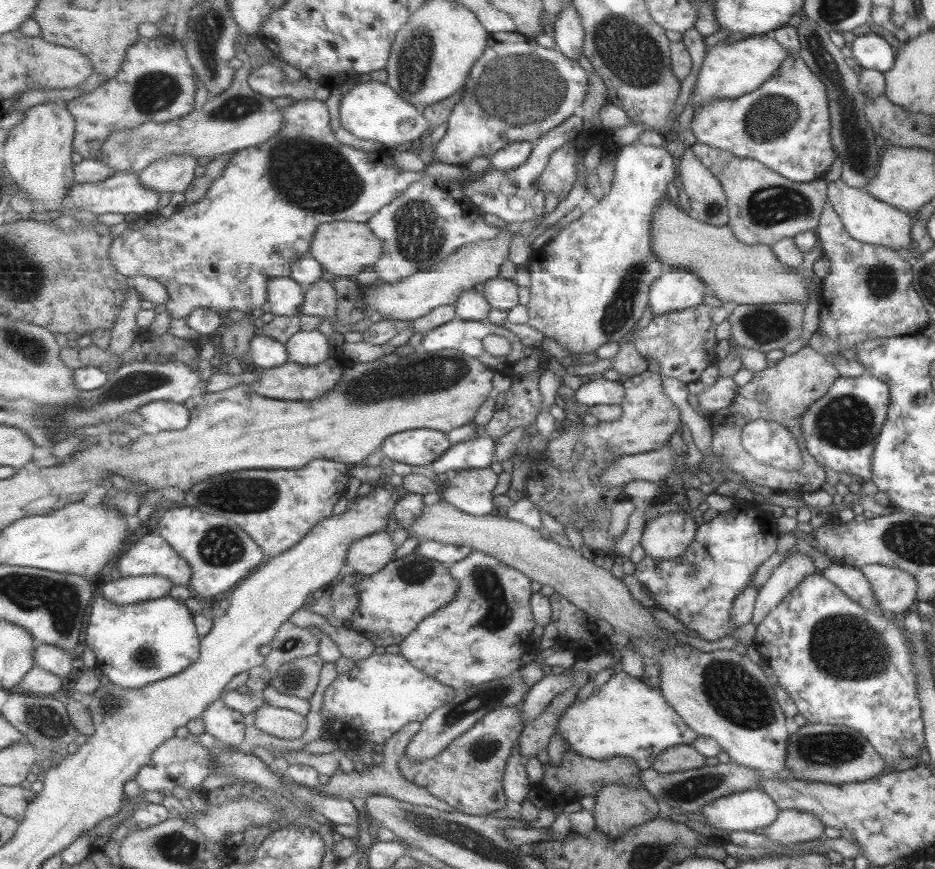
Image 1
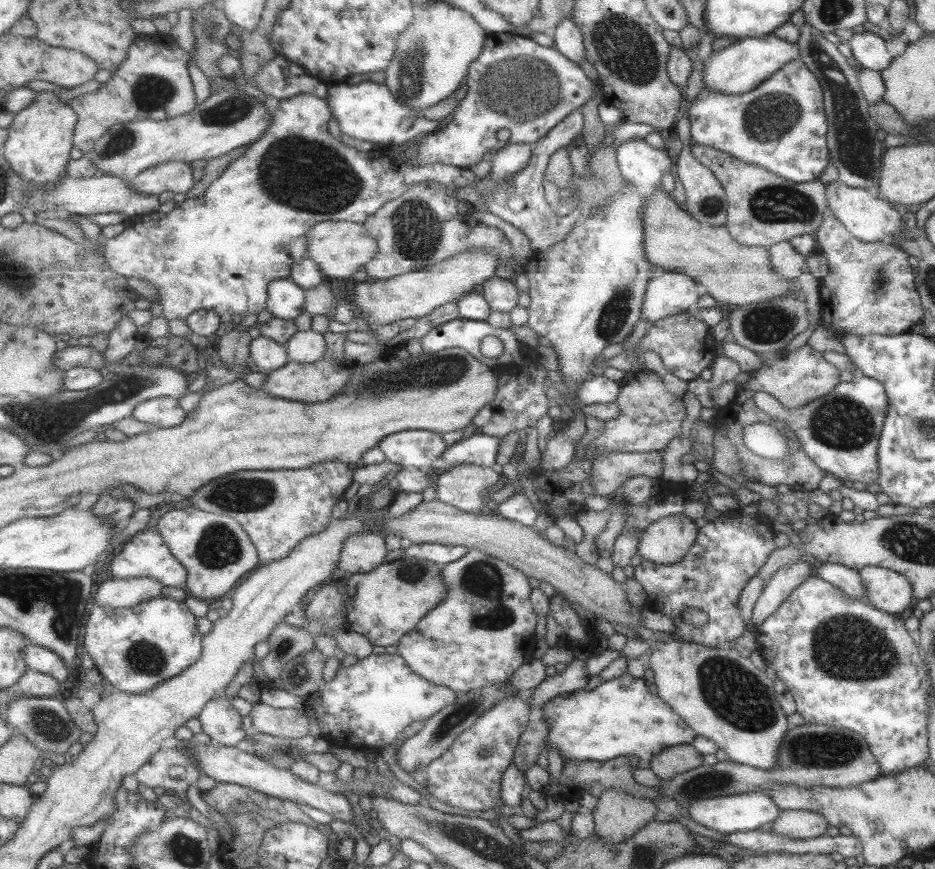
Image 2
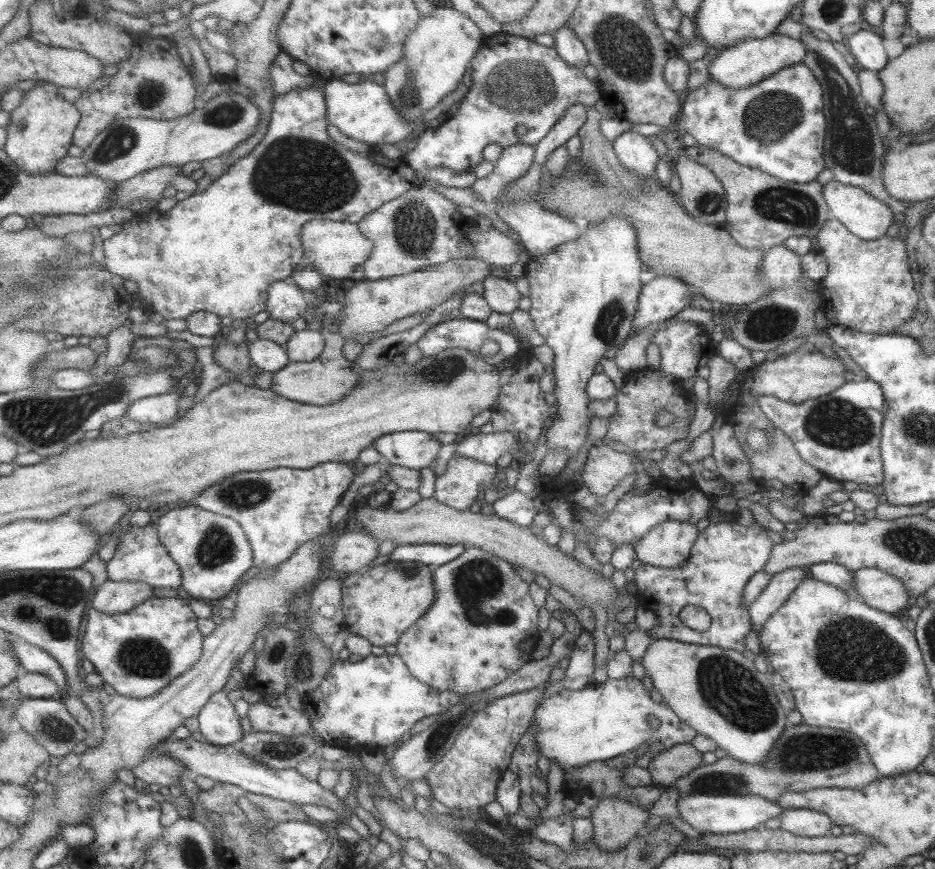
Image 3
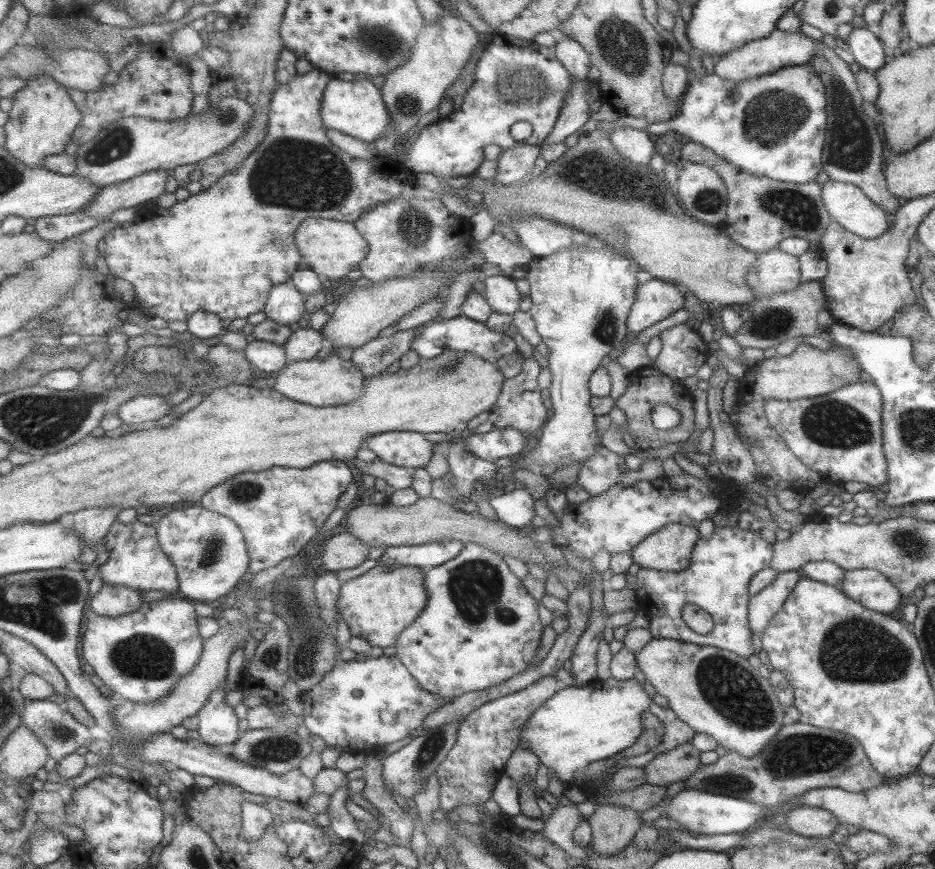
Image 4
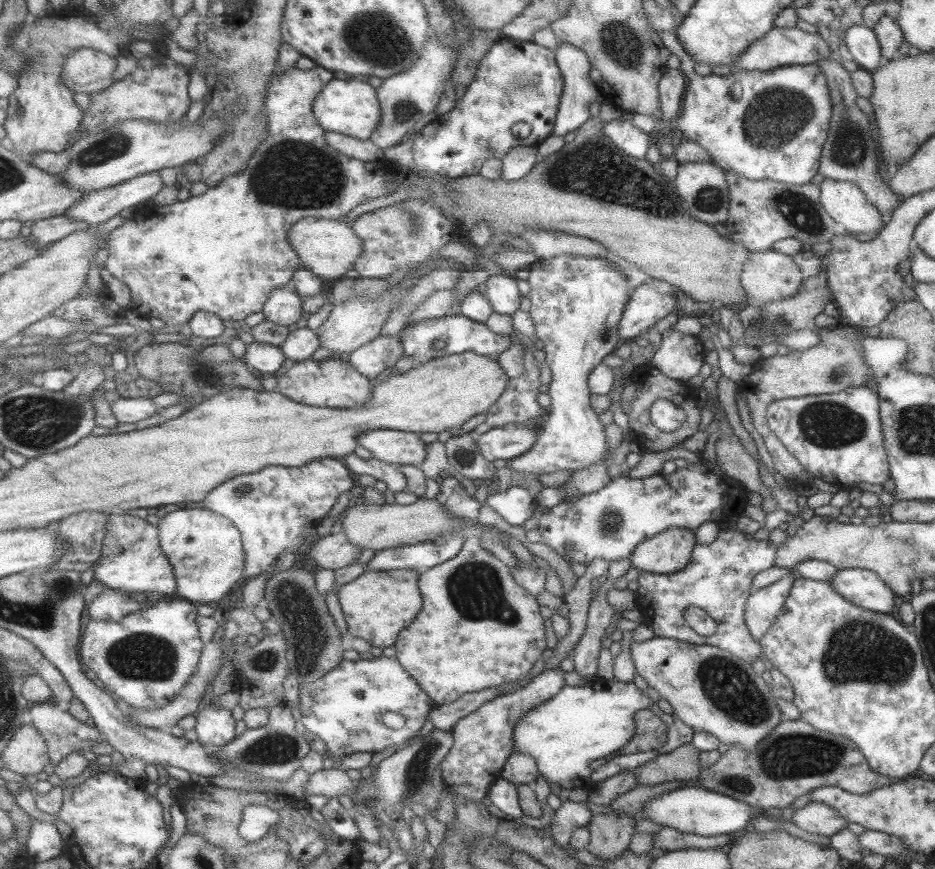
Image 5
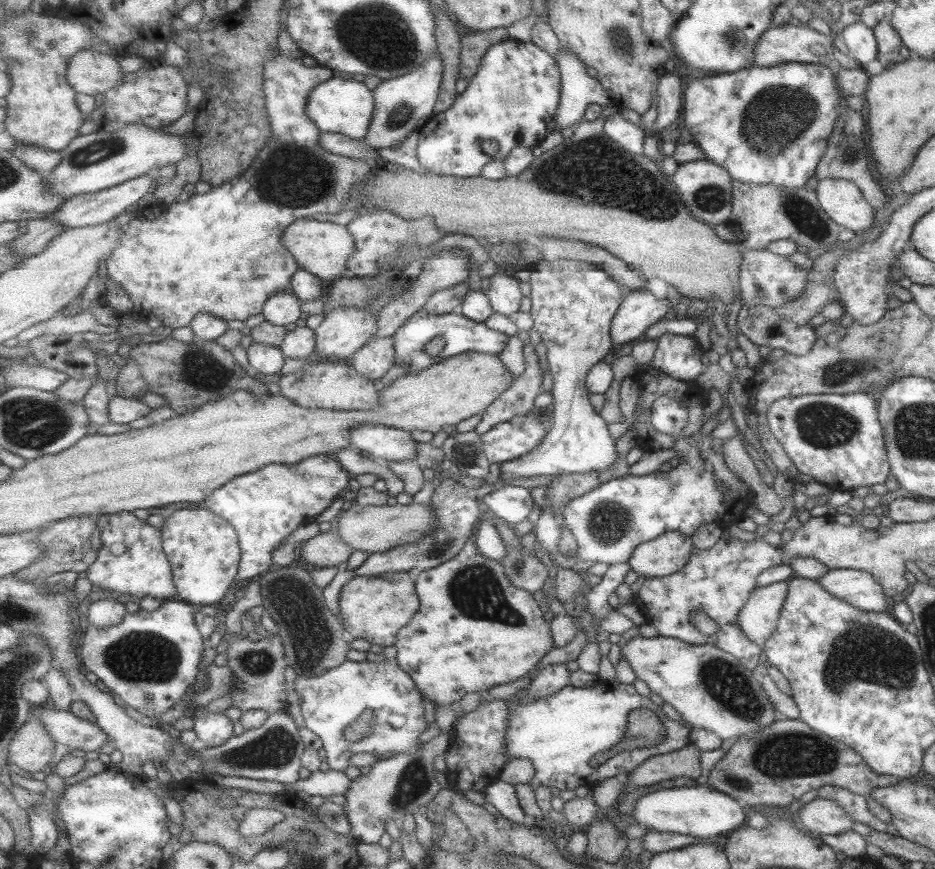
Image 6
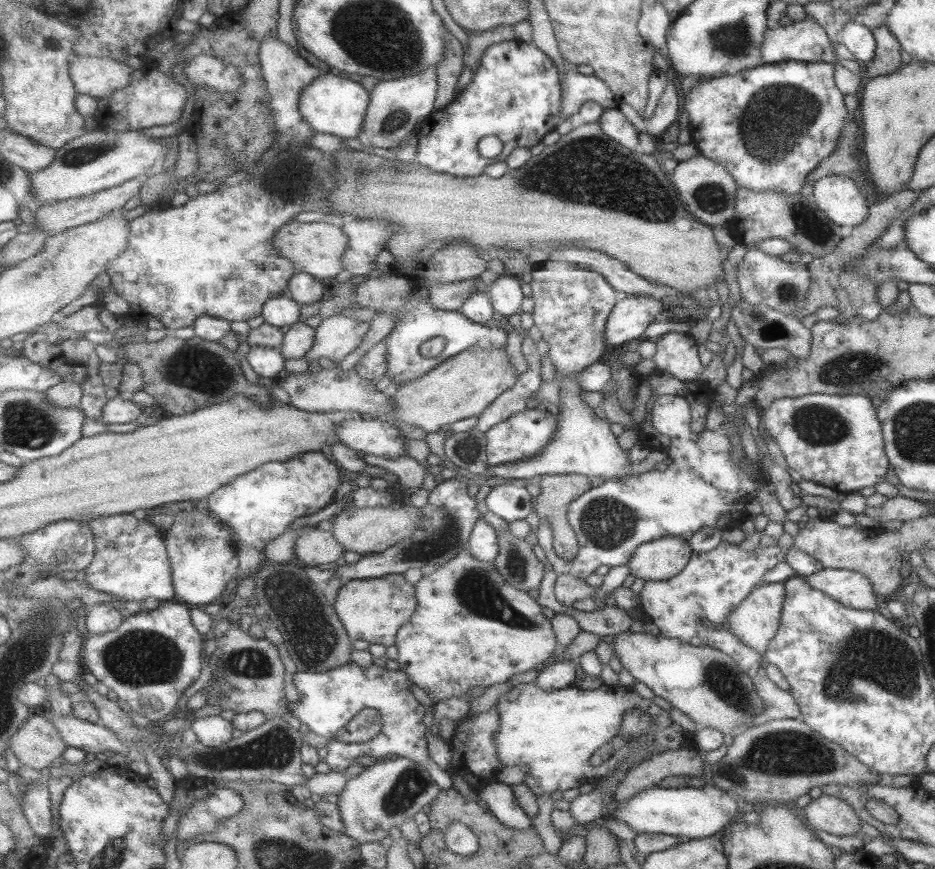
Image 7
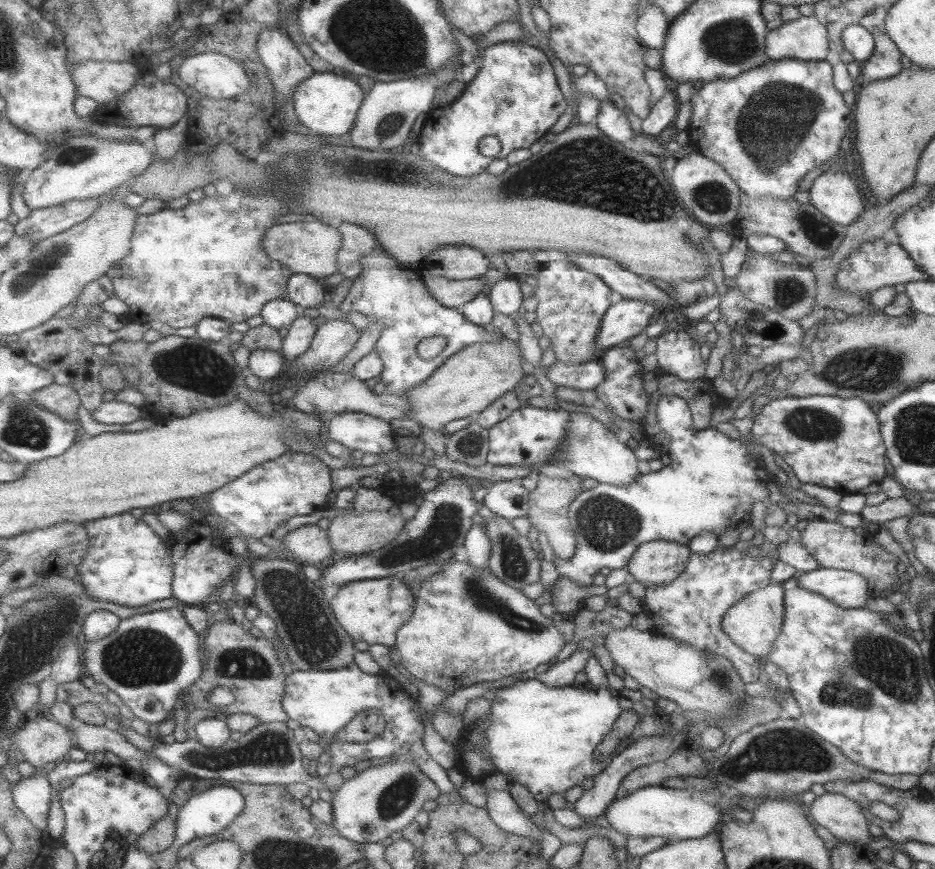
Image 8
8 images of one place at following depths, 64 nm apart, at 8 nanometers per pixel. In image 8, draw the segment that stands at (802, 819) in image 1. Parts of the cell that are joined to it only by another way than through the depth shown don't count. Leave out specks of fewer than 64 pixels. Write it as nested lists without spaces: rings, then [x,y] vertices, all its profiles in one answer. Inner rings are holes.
[[[839,793],[816,796],[806,807],[806,814],[813,825],[826,828],[838,840],[865,845],[873,839],[867,831],[869,822],[861,808]]]

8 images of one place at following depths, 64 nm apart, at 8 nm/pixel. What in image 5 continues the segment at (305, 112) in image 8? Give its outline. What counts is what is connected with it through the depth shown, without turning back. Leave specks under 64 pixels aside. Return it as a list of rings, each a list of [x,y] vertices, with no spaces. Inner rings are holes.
[[[335,78],[327,84],[326,88],[323,88],[323,91],[319,92],[318,96],[319,98],[315,100],[315,117],[329,132],[340,132],[359,140],[367,140],[383,122],[383,108],[379,101],[378,90],[367,82]]]

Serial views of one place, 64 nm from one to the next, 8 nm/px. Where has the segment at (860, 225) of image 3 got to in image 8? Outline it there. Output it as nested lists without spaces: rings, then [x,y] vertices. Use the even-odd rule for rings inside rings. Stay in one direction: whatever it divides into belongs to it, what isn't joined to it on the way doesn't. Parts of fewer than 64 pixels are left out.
[[[829,167],[813,180],[807,190],[808,202],[829,220],[847,226],[866,210],[857,187],[849,173],[839,167]]]

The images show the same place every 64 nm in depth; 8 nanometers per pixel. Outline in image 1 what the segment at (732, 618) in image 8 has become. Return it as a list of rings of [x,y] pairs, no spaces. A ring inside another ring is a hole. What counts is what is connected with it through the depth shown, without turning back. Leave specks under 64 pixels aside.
[[[793,552],[793,555],[787,557],[787,560],[771,572],[767,582],[757,590],[750,622],[758,625],[791,589],[795,589],[805,577],[816,572],[813,560],[808,555]]]

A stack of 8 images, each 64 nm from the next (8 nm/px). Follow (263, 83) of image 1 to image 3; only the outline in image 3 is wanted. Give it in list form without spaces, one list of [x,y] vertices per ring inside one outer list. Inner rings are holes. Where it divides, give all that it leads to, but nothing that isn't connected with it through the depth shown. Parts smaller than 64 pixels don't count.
[[[281,52],[271,67],[271,80],[275,84],[276,96],[285,94],[287,91],[295,90],[297,86],[309,88],[315,84],[313,76],[305,77],[295,72],[296,59],[287,52]]]

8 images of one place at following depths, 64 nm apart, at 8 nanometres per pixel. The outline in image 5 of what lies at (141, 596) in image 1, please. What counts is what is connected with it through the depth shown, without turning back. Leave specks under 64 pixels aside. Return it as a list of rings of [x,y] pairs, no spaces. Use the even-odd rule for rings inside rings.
[[[105,588],[89,605],[88,612],[93,620],[121,622],[128,614],[143,609],[141,602],[135,602],[125,591]]]

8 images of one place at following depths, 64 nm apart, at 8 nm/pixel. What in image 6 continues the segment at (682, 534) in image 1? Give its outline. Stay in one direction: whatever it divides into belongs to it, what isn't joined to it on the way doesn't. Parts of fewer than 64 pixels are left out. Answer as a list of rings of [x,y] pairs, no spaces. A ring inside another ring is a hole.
[[[667,532],[636,547],[633,555],[627,562],[631,571],[644,578],[670,576],[672,573],[678,572],[687,564],[693,550],[694,547],[691,543],[691,536]]]

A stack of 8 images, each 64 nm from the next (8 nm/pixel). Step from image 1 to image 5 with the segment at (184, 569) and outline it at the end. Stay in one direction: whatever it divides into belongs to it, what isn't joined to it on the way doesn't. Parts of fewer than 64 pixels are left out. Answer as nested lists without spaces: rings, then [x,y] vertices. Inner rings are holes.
[[[112,513],[100,560],[94,564],[95,581],[105,588],[127,593],[170,595],[178,593],[178,581],[170,558],[163,551],[160,528],[131,513]]]

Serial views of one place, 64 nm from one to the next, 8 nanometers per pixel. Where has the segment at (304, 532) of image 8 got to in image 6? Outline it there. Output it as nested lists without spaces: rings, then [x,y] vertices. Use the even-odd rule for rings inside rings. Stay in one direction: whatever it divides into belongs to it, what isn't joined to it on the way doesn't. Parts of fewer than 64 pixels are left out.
[[[331,530],[305,541],[300,557],[316,568],[333,568],[347,562],[354,551],[353,547],[349,547],[347,542],[341,539],[341,534]]]

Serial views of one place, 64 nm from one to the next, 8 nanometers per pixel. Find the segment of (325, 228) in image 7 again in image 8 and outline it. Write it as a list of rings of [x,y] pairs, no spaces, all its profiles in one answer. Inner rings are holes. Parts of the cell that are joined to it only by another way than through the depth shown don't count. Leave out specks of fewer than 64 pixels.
[[[309,219],[283,224],[275,223],[266,232],[262,242],[269,256],[281,260],[294,273],[309,274],[322,279],[339,270],[338,250],[343,244],[343,233],[323,221]]]

